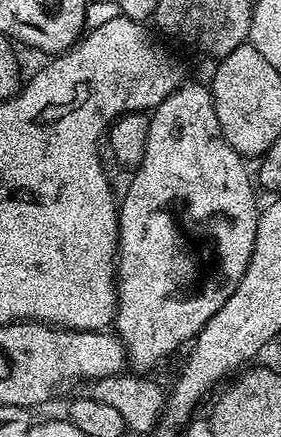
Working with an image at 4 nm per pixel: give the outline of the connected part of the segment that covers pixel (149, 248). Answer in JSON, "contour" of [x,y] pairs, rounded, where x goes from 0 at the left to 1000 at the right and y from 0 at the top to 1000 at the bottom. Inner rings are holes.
{"contour":[[[683,188],[665,197],[665,192],[644,192],[612,208],[609,215],[580,217],[552,236],[548,249],[534,261],[534,320],[520,330],[520,357],[495,364],[491,378],[466,400],[470,419],[456,426],[456,437],[445,439],[441,453],[434,444],[434,460],[420,471],[420,606],[413,613],[413,725],[406,730],[406,755],[420,767],[427,785],[441,792],[441,808],[448,812],[452,826],[470,828],[488,849],[498,851],[541,851],[555,835],[566,833],[580,819],[598,819],[641,789],[658,783],[658,787],[680,785],[694,776],[698,767],[708,764],[712,753],[737,741],[747,732],[747,723],[762,723],[762,714],[776,714],[776,705],[790,705],[790,696],[804,696],[804,686],[819,686],[819,677],[833,668],[833,659],[847,659],[847,650],[861,641],[861,632],[875,622],[883,611],[883,597],[897,590],[897,579],[904,577],[904,540],[911,538],[911,524],[918,522],[918,469],[911,471],[911,444],[897,437],[897,416],[904,426],[904,407],[883,400],[883,389],[875,382],[872,364],[847,350],[833,348],[833,339],[819,339],[819,330],[804,330],[804,311],[790,311],[790,293],[776,284],[776,256],[762,256],[762,229],[754,227],[751,204],[737,195],[708,197],[705,190]]]}

